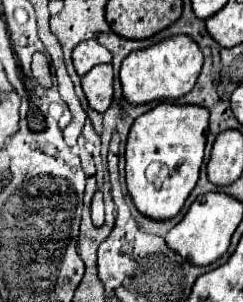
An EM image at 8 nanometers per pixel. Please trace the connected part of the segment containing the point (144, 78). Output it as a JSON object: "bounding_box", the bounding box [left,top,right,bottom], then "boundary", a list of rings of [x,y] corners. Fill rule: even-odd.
{"bounding_box":[119,36,203,106],"boundary":[[[173,36],[149,48],[135,50],[123,60],[119,72],[123,100],[133,106],[151,104],[159,100],[177,100],[187,92],[191,92],[201,72],[201,66],[203,66],[203,54],[189,36]]]}

